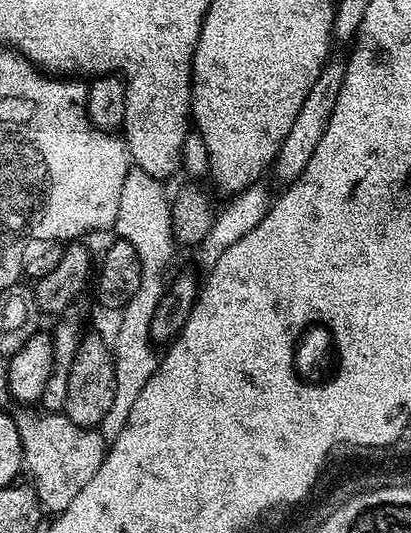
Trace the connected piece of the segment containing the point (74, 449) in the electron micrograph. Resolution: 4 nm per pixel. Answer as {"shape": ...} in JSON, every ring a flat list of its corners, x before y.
{"shape":[[47,412,45,418,51,422,51,456,23,456,23,460,41,506,48,513,58,514,96,474,106,456,107,444,96,429,79,427,61,412]]}

